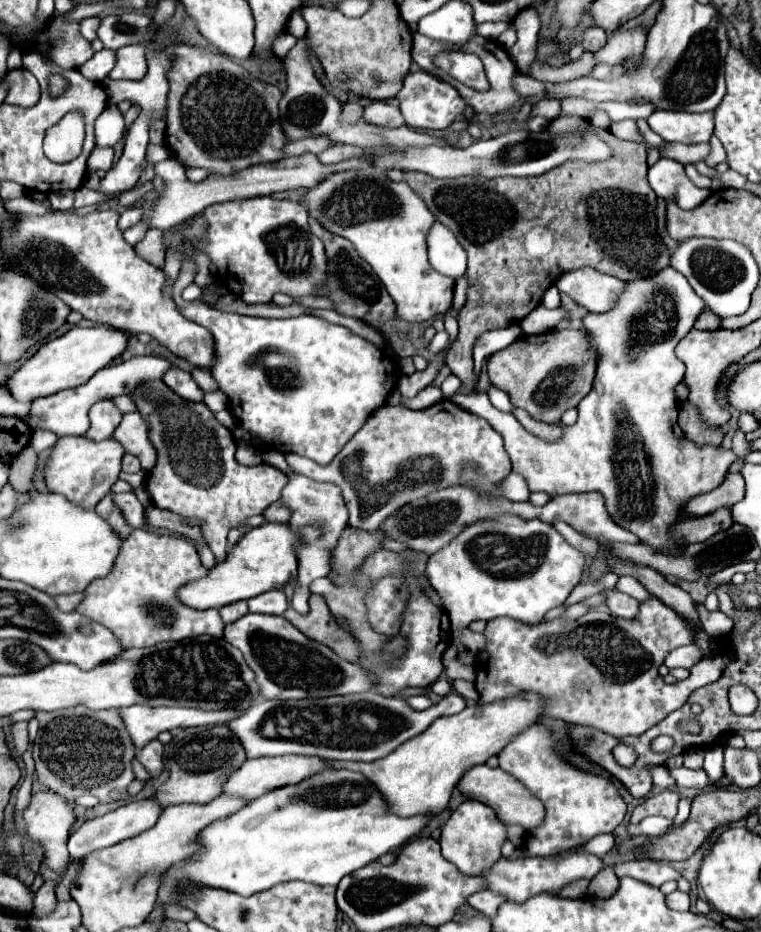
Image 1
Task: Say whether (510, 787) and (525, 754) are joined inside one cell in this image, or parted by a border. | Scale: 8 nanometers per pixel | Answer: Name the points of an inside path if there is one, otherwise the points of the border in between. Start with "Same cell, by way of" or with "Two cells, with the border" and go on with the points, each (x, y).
Two cells, with the border (499, 767), (504, 772), (515, 776), (544, 804), (544, 822), (542, 822), (539, 828), (527, 831)

